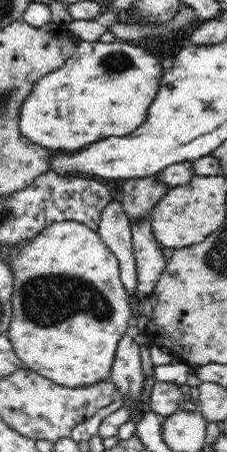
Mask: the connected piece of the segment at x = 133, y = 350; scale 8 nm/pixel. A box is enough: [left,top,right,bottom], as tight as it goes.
[110,335,143,403]

